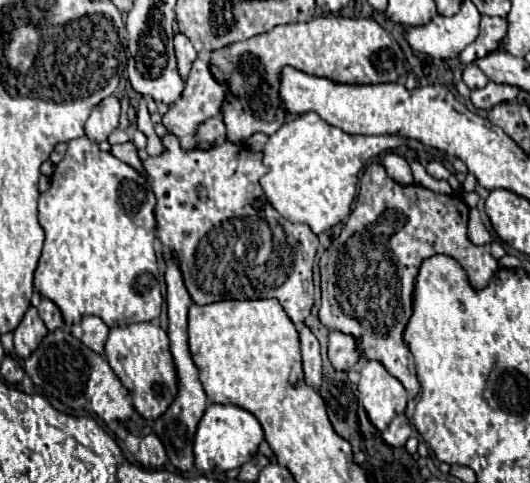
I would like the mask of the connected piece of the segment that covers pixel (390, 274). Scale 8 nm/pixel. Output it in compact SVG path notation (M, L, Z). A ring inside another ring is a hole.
M372 163L366 167L360 179L360 193L356 201L356 209L350 213L340 237L332 241L330 249L320 259L322 271L322 295L326 293L326 301L320 307L320 321L332 331L344 331L348 335L356 335L364 347L366 359L380 361L408 391L408 397L414 399L420 391L420 383L416 379L416 367L410 351L404 347L402 331L408 323L408 315L412 313L412 291L414 279L420 263L434 255L446 253L462 263L468 273L472 287L486 287L494 271L498 269L498 261L490 255L490 245L474 245L466 235L468 225L468 205L462 197L434 193L422 185L398 185L388 177L386 169L380 163Z

